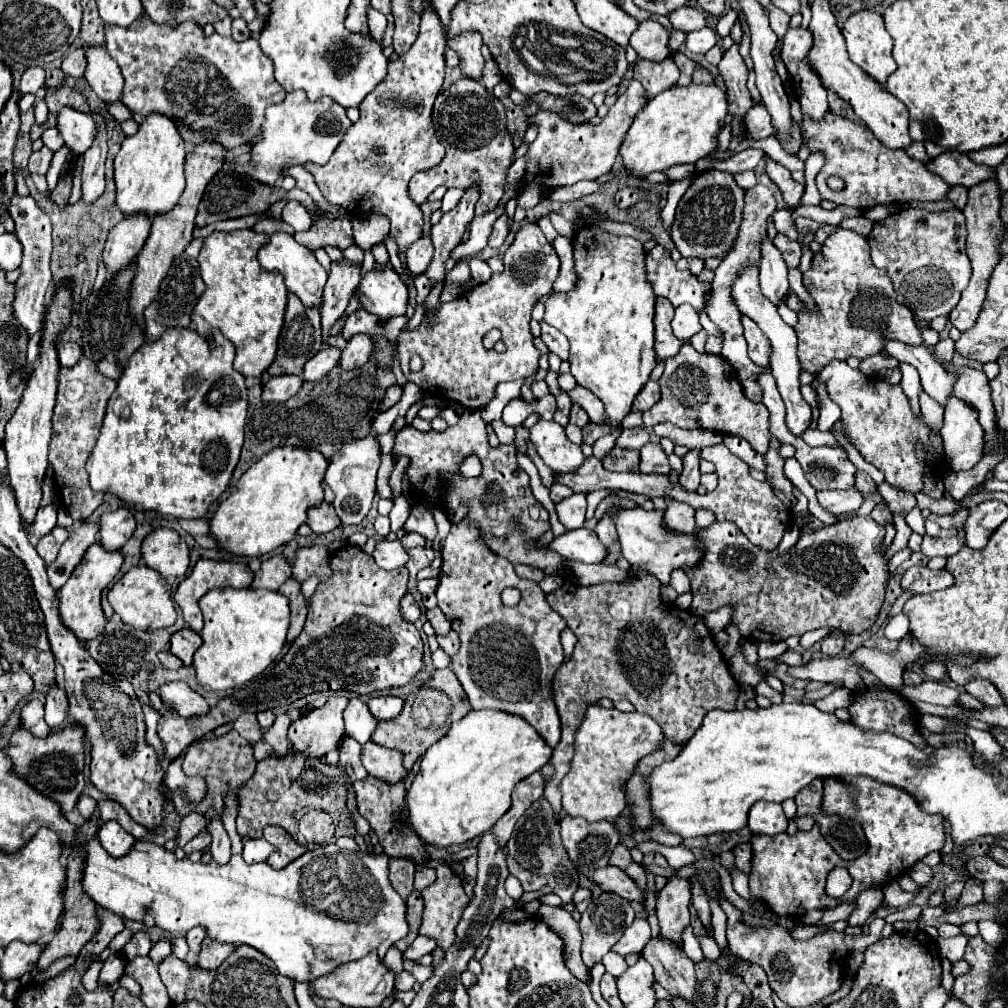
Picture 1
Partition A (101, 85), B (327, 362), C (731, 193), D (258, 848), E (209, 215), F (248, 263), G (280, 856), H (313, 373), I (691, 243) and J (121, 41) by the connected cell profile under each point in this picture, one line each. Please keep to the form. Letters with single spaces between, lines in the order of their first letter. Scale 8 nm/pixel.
A
B H
C I
D
E
F
G
J

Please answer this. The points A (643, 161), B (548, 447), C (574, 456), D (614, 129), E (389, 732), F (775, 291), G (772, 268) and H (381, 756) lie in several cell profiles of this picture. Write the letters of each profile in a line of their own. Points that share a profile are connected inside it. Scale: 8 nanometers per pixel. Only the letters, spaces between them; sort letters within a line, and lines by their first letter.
A
B C
D
E
F G
H

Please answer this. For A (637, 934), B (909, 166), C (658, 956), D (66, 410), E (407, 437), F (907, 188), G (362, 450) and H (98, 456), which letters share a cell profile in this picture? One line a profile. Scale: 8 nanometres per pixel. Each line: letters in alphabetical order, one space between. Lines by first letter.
A
B F
C
D
E
G
H

